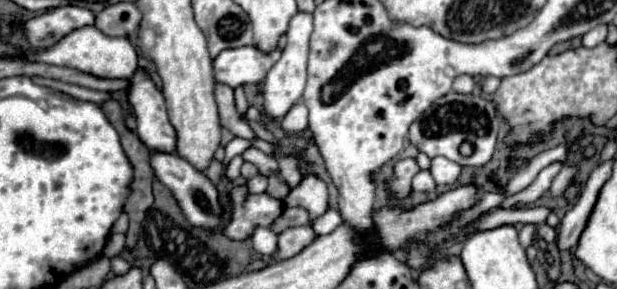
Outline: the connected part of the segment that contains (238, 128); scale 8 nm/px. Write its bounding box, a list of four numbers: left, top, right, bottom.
[215,83,257,139]

